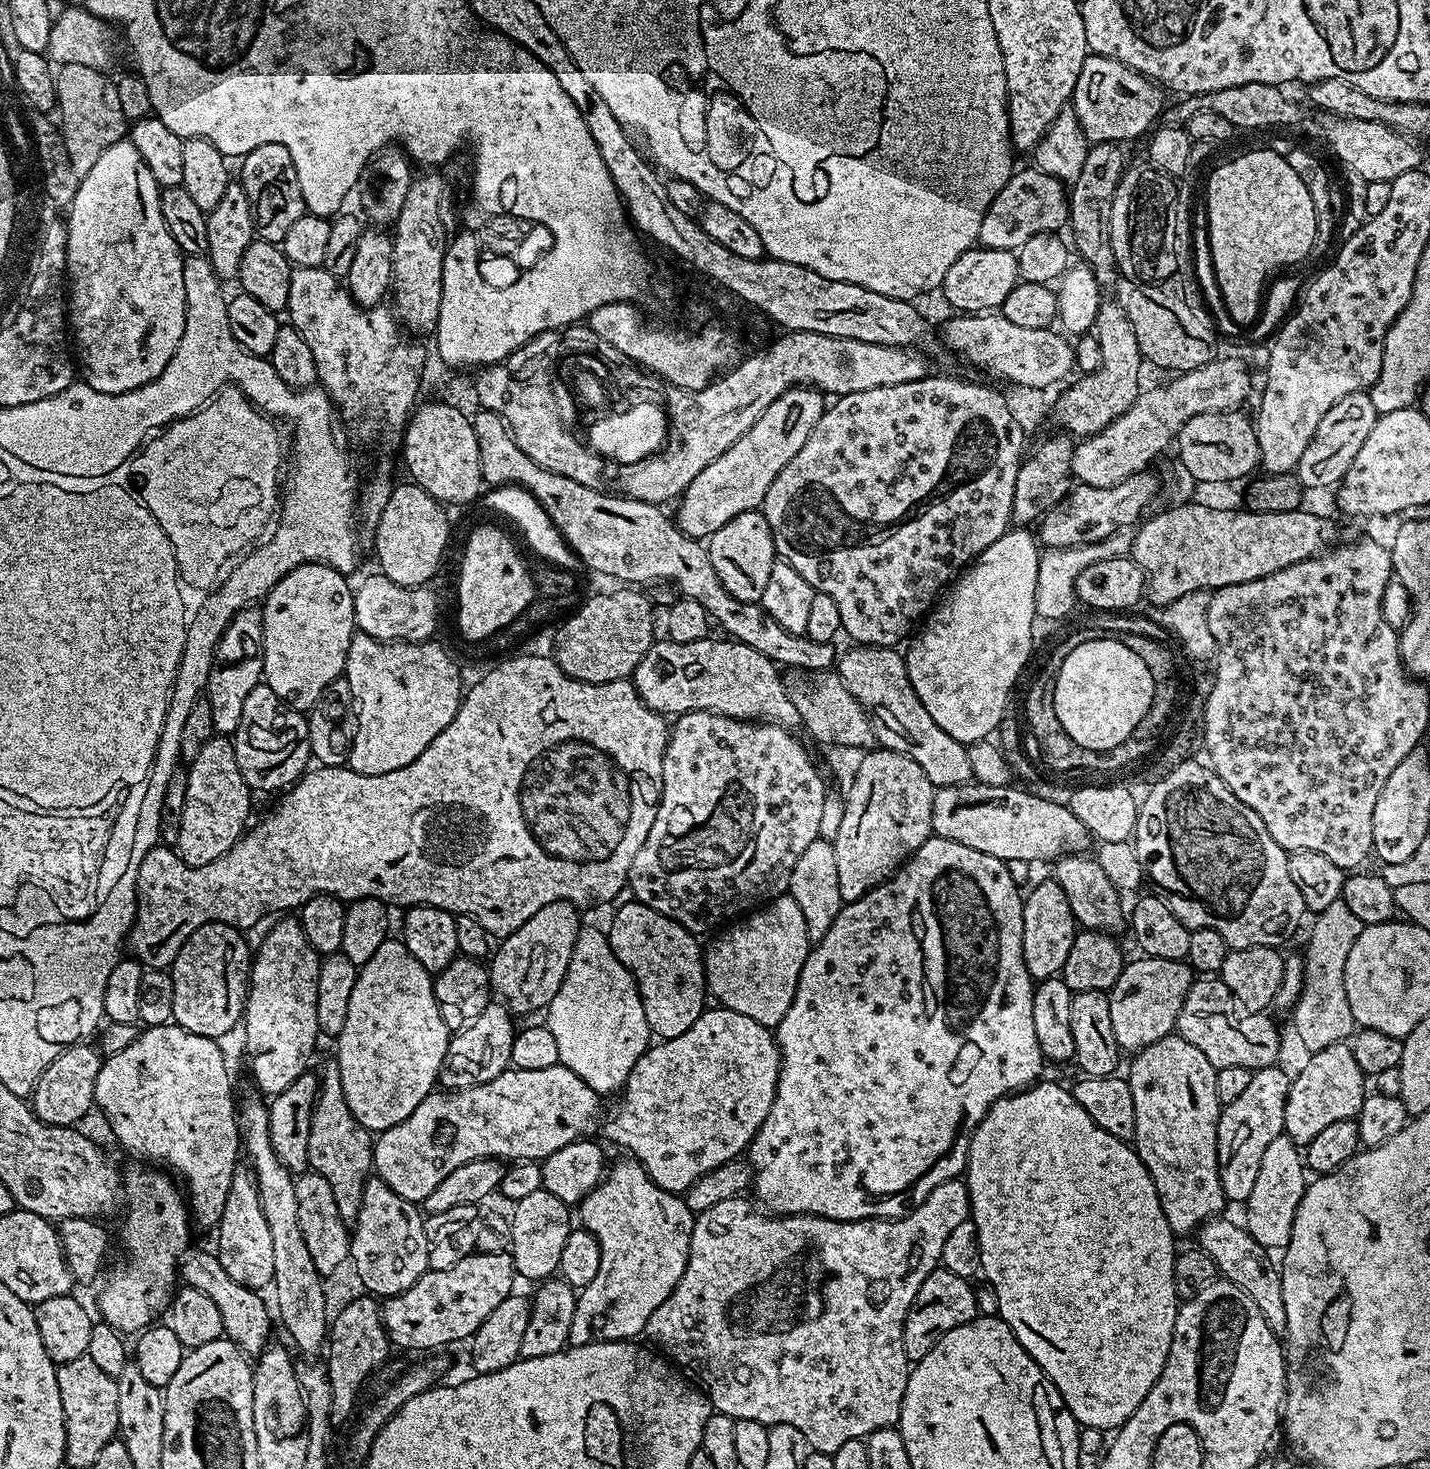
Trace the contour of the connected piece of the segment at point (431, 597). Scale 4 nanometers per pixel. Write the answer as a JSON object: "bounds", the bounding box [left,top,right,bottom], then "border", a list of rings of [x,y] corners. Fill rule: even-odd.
{"bounds":[354,574,436,642],"border":[[[382,574],[368,576],[354,588],[354,618],[357,629],[370,634],[375,640],[386,640],[389,642],[428,642],[433,639],[436,632],[436,596],[431,592],[431,587],[421,586],[418,588],[407,588],[398,586],[398,582],[390,582]]]}

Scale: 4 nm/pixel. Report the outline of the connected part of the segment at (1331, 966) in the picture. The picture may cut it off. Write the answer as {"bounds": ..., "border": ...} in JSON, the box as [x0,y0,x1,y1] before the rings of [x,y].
{"bounds":[1292,897,1364,1053],"border":[[[1343,897],[1335,899],[1326,910],[1317,913],[1303,955],[1304,978],[1302,994],[1292,1009],[1292,1027],[1298,1030],[1311,1053],[1324,1050],[1332,1044],[1347,1041],[1357,1031],[1354,1014],[1350,1014],[1350,998],[1346,998],[1346,958],[1364,923],[1346,906]]]}

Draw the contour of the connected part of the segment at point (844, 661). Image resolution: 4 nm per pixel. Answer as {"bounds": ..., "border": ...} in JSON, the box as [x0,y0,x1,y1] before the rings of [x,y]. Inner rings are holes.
{"bounds":[834,646,973,789],"border":[[[848,646],[839,653],[834,665],[835,675],[854,694],[872,721],[872,735],[880,748],[888,748],[898,754],[906,754],[922,766],[933,789],[946,784],[966,784],[973,779],[970,756],[965,745],[960,744],[926,711],[926,706],[914,694],[914,686],[908,677],[905,657],[896,653],[895,647]]]}

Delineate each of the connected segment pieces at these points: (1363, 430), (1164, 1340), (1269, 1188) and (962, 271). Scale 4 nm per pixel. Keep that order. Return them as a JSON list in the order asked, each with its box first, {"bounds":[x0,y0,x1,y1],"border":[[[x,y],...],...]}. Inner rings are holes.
[{"bounds":[1294,391,1377,487],"border":[[[1367,391],[1346,394],[1342,402],[1334,402],[1334,406],[1326,410],[1322,422],[1318,422],[1318,430],[1314,430],[1310,446],[1306,446],[1302,458],[1296,463],[1294,473],[1303,487],[1339,485],[1346,470],[1350,470],[1350,462],[1354,462],[1358,450],[1362,450],[1362,442],[1366,442],[1370,430],[1374,430],[1377,415],[1374,402]]]},{"bounds":[966,1082,1178,1430],"border":[[[1037,1082],[1011,1096],[1004,1096],[998,1102],[994,1102],[994,1106],[990,1106],[990,1110],[984,1115],[982,1122],[973,1130],[972,1139],[968,1141],[966,1183],[968,1185],[970,1206],[972,1207],[970,1219],[974,1226],[977,1227],[978,1246],[981,1250],[980,1272],[986,1284],[992,1287],[997,1295],[997,1310],[1000,1319],[1008,1323],[1010,1330],[1014,1330],[1014,1338],[1018,1338],[1018,1342],[1022,1342],[1026,1354],[1030,1354],[1030,1358],[1034,1358],[1034,1362],[1038,1362],[1038,1366],[1050,1378],[1050,1382],[1054,1382],[1058,1394],[1064,1399],[1064,1404],[1070,1410],[1070,1414],[1076,1420],[1077,1425],[1101,1430],[1115,1430],[1128,1421],[1130,1414],[1134,1414],[1134,1410],[1138,1410],[1138,1406],[1142,1406],[1142,1398],[1146,1398],[1146,1394],[1150,1394],[1154,1382],[1158,1382],[1158,1378],[1168,1361],[1170,1342],[1174,1334],[1174,1322],[1178,1311],[1178,1293],[1174,1274],[1175,1260],[1178,1253],[1176,1243],[1178,1243],[1178,1240],[1170,1230],[1170,1222],[1166,1222],[1166,1214],[1162,1210],[1162,1202],[1158,1198],[1158,1190],[1154,1190],[1154,1182],[1150,1178],[1146,1166],[1140,1161],[1140,1155],[1136,1153],[1135,1147],[1131,1143],[1114,1138],[1114,1134],[1106,1134],[1106,1130],[1102,1130],[1102,1126],[1098,1126],[1094,1122],[1094,1118],[1090,1118],[1090,1114],[1086,1114],[1086,1110],[1082,1110],[1082,1106],[1078,1106],[1078,1102],[1073,1098],[1071,1091],[1067,1087],[1063,1088],[1060,1084],[1044,1083]]]},{"bounds":[1246,1134,1306,1250],"border":[[[1281,1134],[1274,1138],[1274,1142],[1270,1142],[1270,1146],[1266,1146],[1262,1167],[1258,1169],[1258,1178],[1254,1181],[1254,1190],[1250,1190],[1250,1198],[1246,1202],[1246,1227],[1249,1234],[1264,1248],[1283,1250],[1290,1242],[1290,1234],[1294,1230],[1294,1214],[1298,1210],[1298,1202],[1302,1202],[1306,1187],[1304,1172],[1306,1164],[1301,1149],[1290,1137]]]},{"bounds":[942,246,1019,314],"border":[[[973,246],[958,258],[958,262],[954,262],[954,266],[950,266],[950,270],[946,270],[942,293],[945,302],[956,308],[952,310],[957,313],[988,314],[1003,309],[1019,283],[1019,262],[1015,251]]]}]

